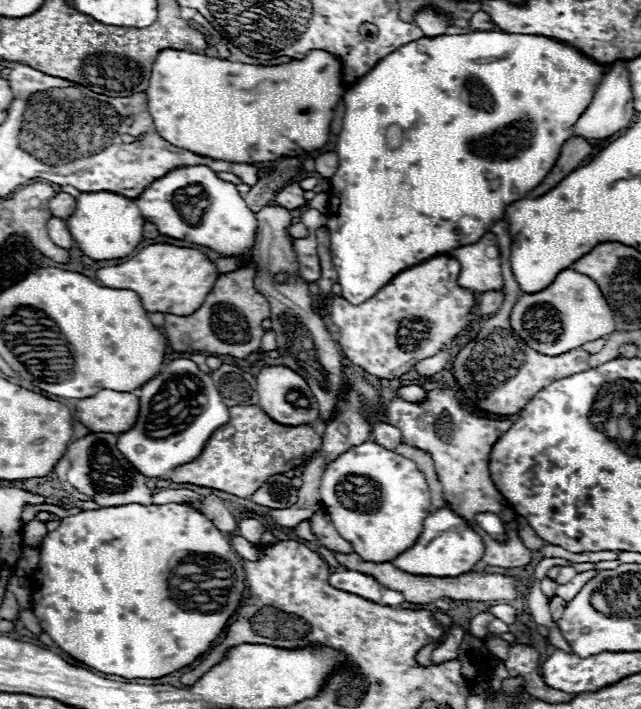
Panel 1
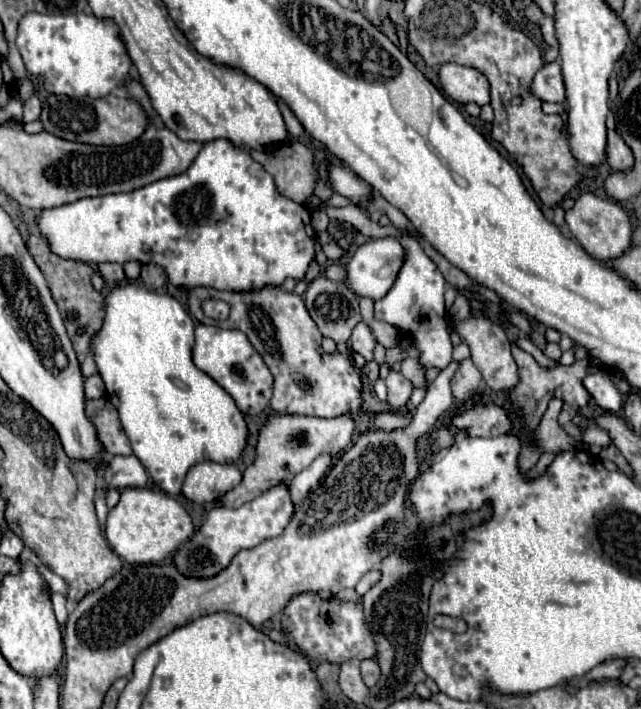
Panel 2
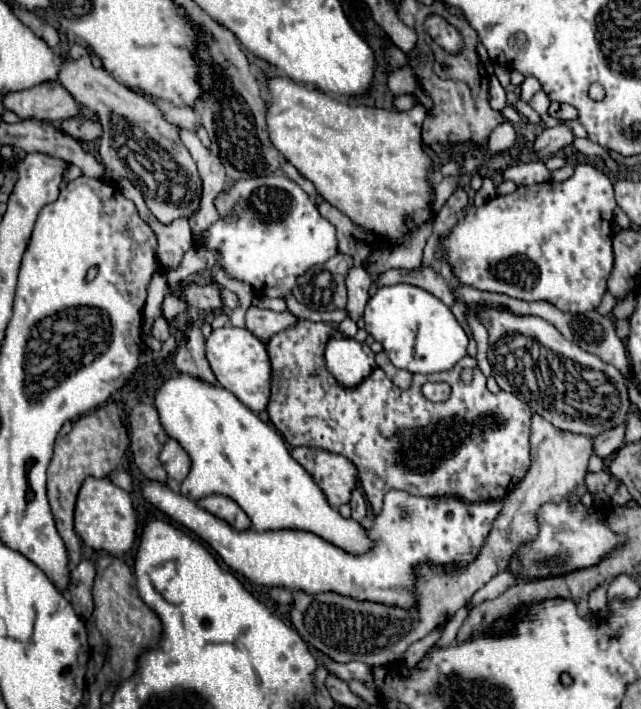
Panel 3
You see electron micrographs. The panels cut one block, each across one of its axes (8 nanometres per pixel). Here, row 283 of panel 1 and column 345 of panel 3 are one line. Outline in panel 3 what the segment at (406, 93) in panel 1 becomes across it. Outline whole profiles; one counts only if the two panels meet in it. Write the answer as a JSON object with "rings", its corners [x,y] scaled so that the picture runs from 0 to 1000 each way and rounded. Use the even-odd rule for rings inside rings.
{"rings":[[[518,477],[512,480],[509,485],[509,496],[505,496],[505,505],[509,505],[509,516],[512,516],[512,525],[524,533],[524,539],[537,547],[552,547],[559,544],[571,530],[580,528],[587,511],[583,511],[583,496],[574,491],[574,485],[568,482],[555,482],[552,477]]]}

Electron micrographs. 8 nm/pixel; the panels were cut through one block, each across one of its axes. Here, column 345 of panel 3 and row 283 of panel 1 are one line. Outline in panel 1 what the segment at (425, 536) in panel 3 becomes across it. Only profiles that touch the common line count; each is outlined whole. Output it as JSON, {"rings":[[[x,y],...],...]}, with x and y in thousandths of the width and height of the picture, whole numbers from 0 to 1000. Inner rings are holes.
{"rings":[[[889,378],[877,381],[855,406],[836,415],[814,415],[799,434],[796,457],[827,491],[852,502],[889,496],[911,482],[958,468],[958,446],[933,401],[924,392]]]}

